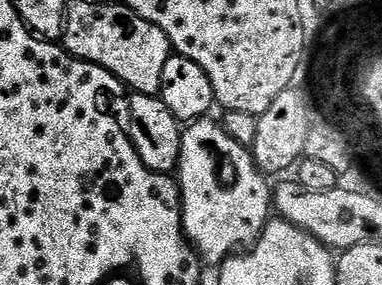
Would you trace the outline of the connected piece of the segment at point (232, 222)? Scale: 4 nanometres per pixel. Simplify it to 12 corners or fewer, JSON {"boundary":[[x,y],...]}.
{"boundary":[[218,120],[183,129],[183,233],[204,266],[254,245],[273,189]]}

